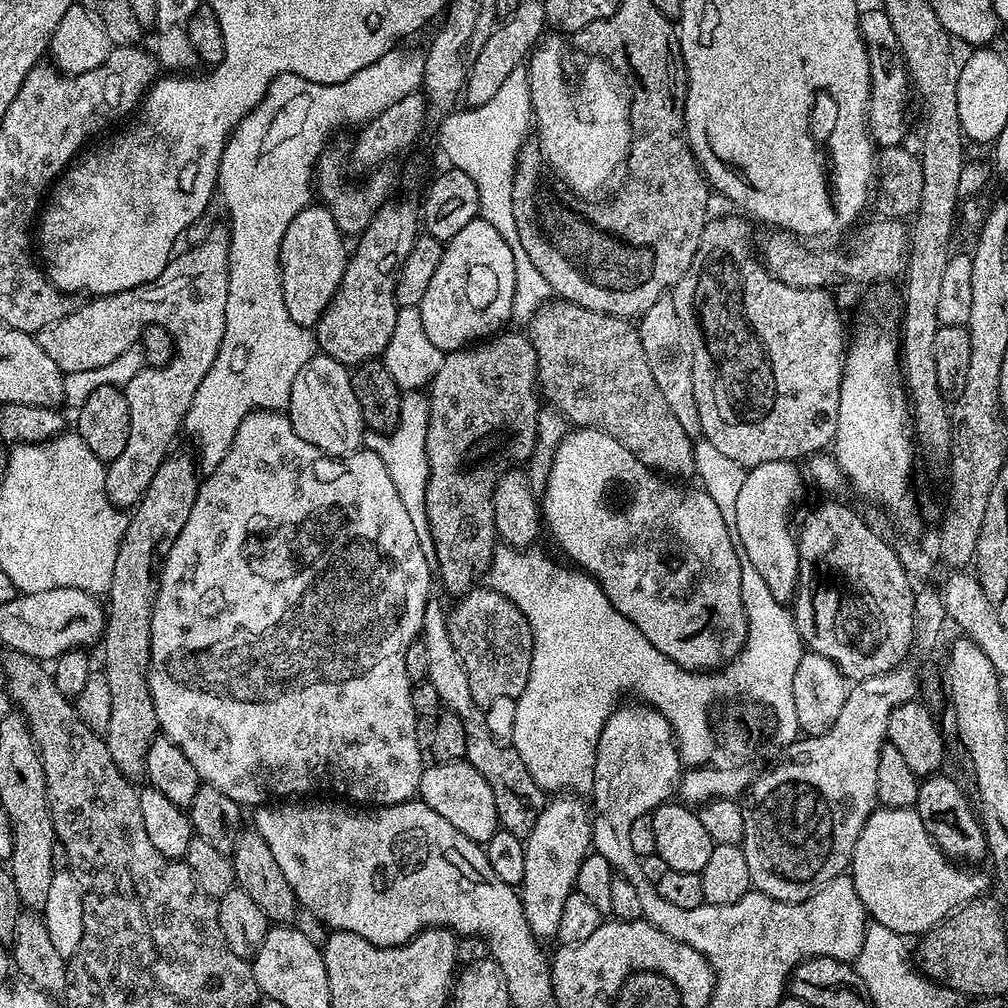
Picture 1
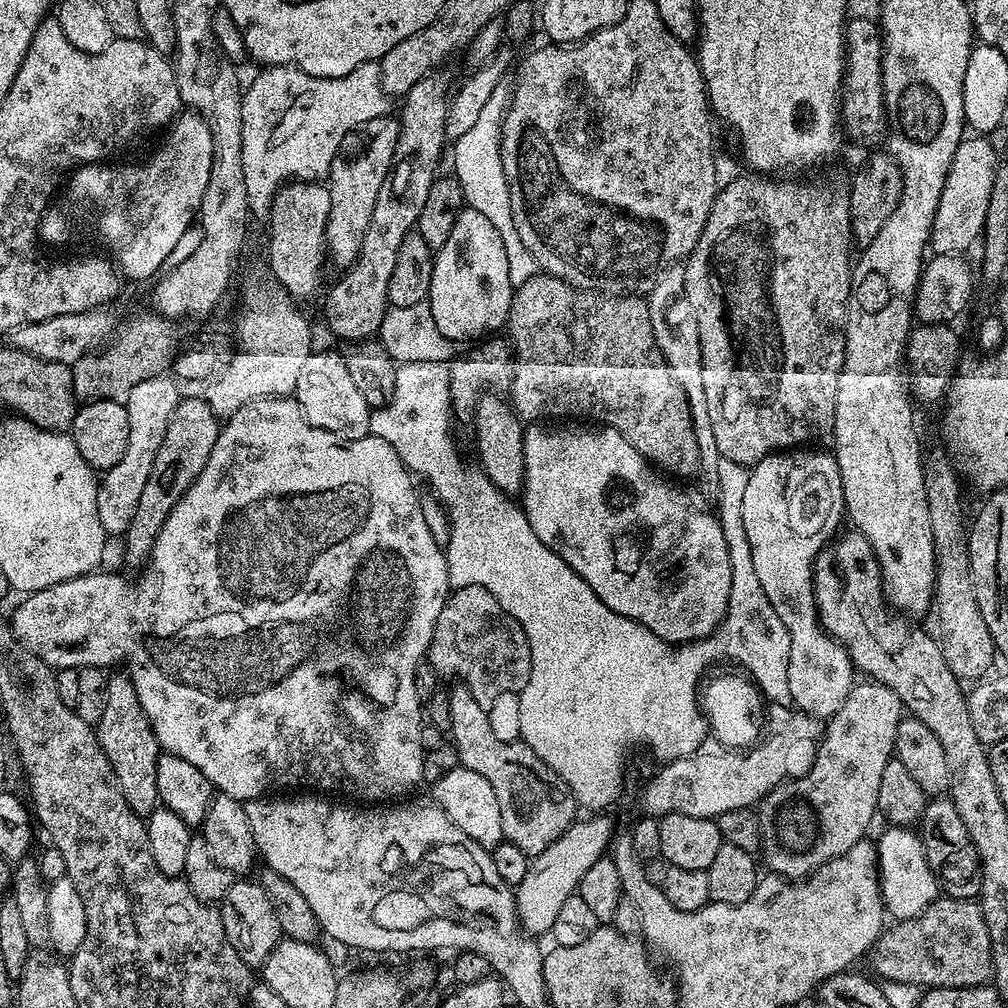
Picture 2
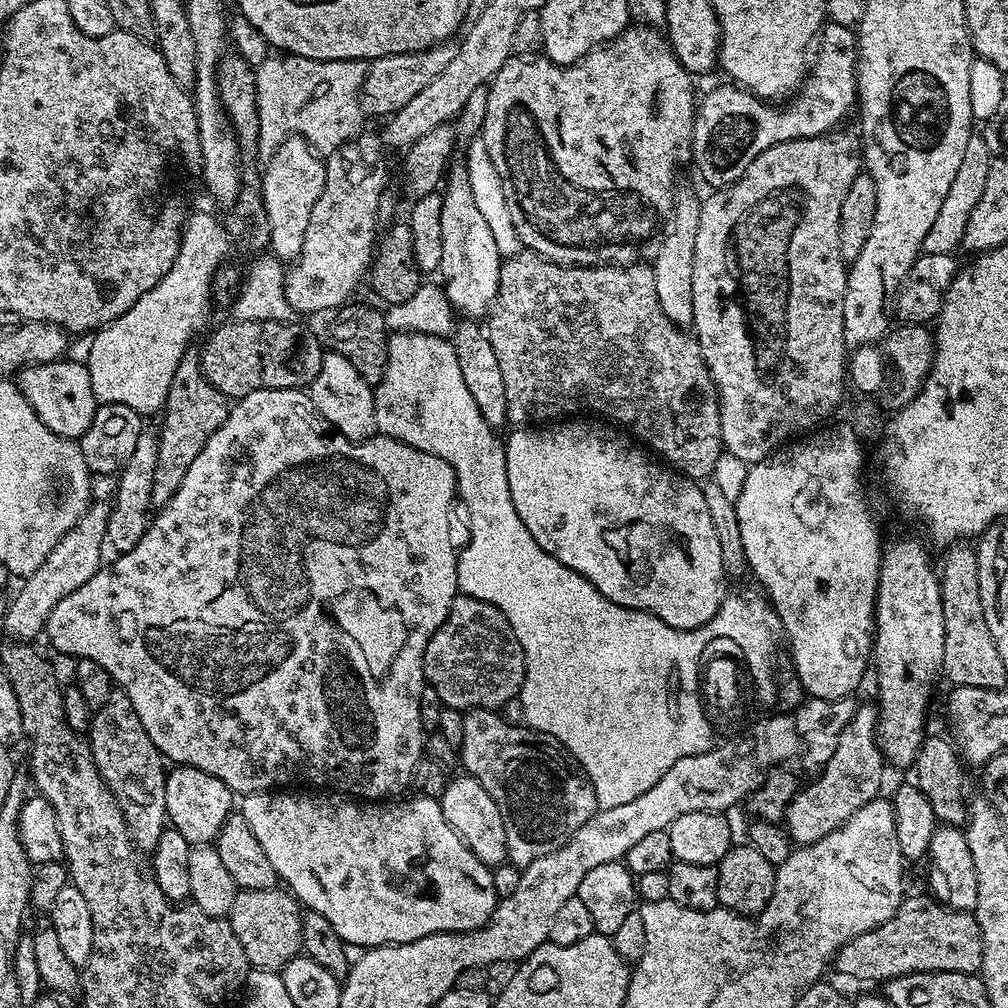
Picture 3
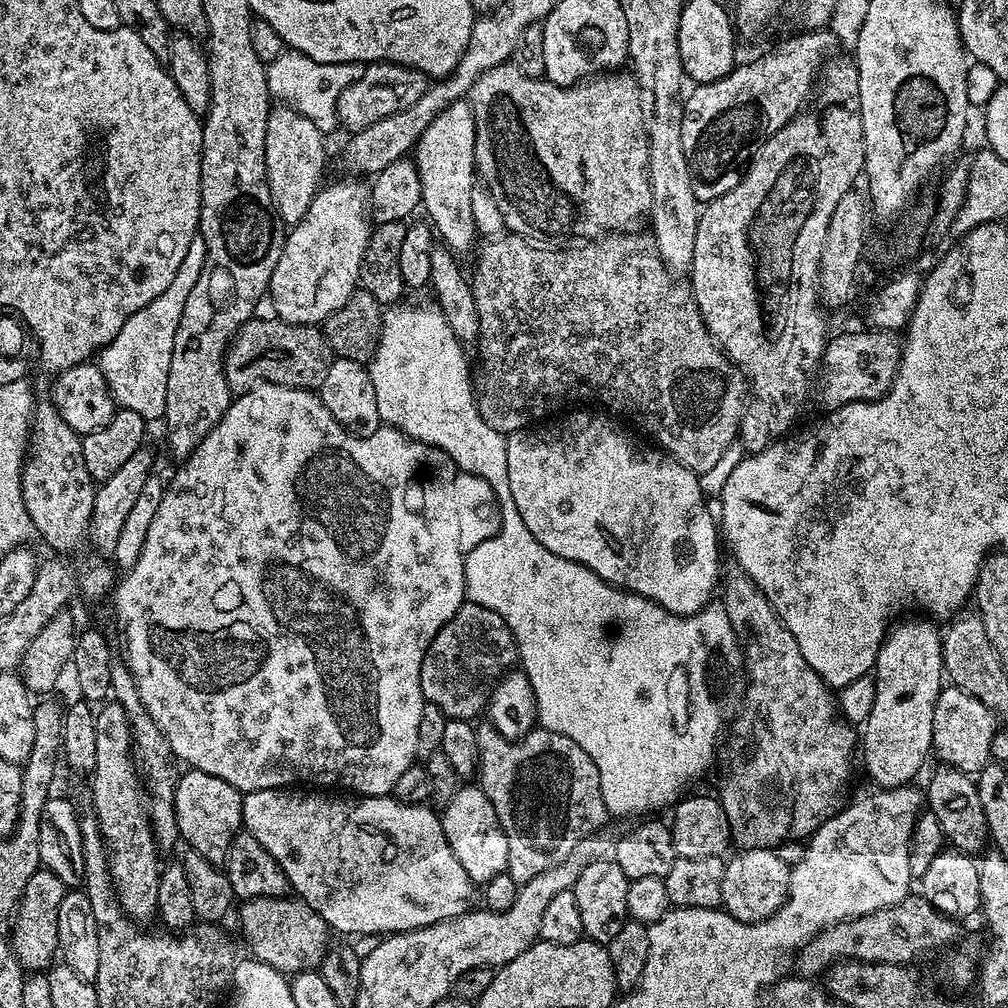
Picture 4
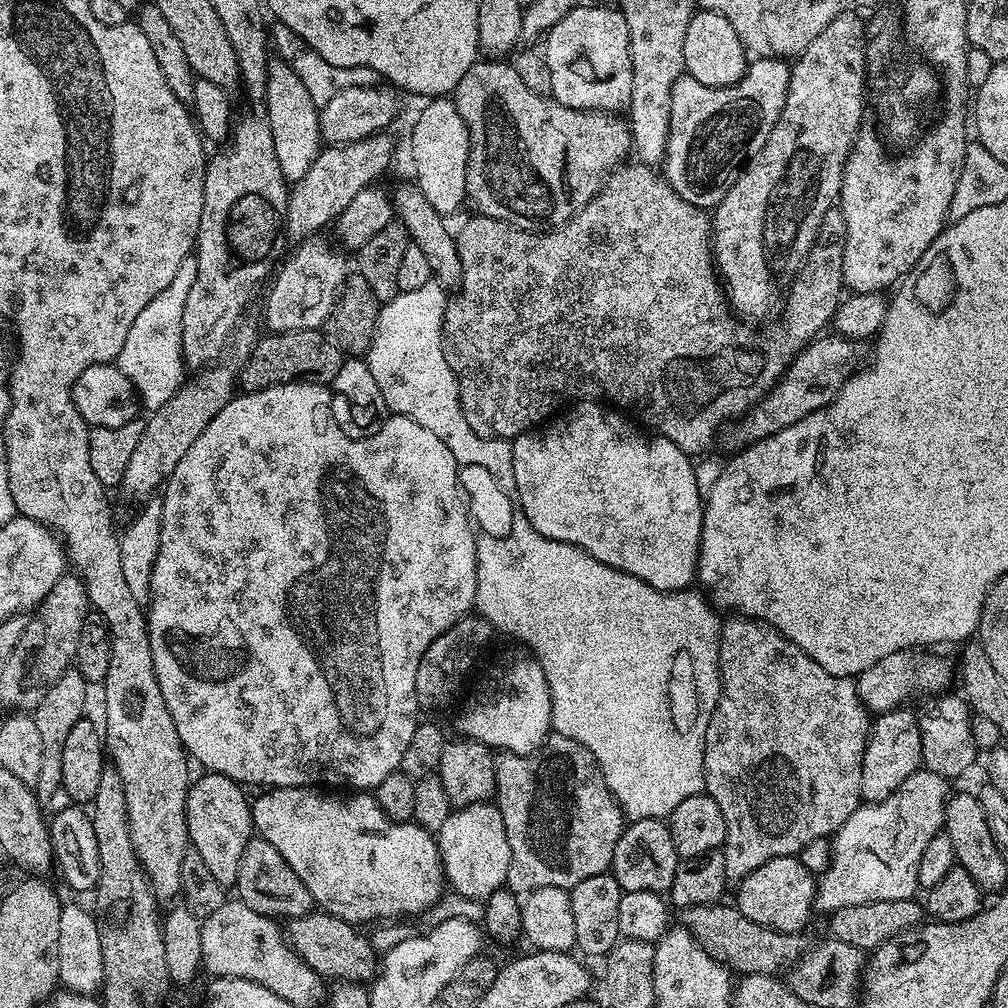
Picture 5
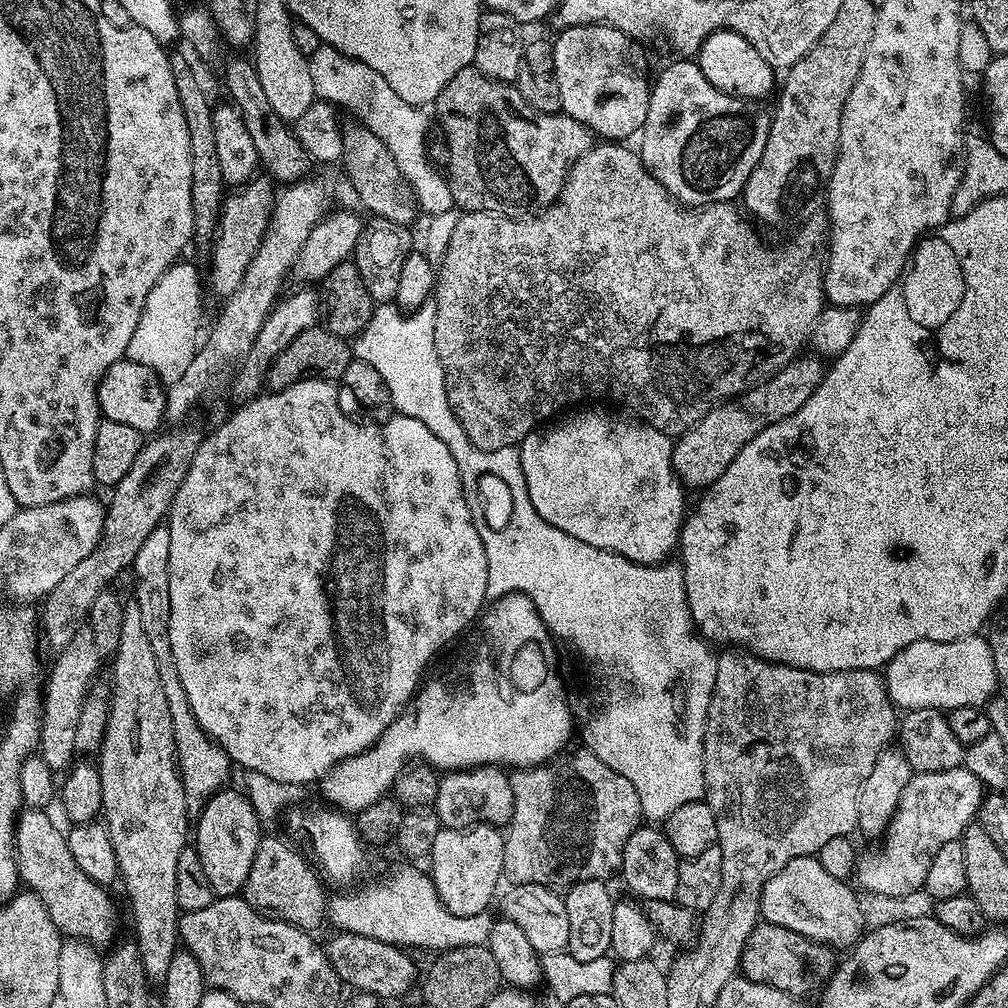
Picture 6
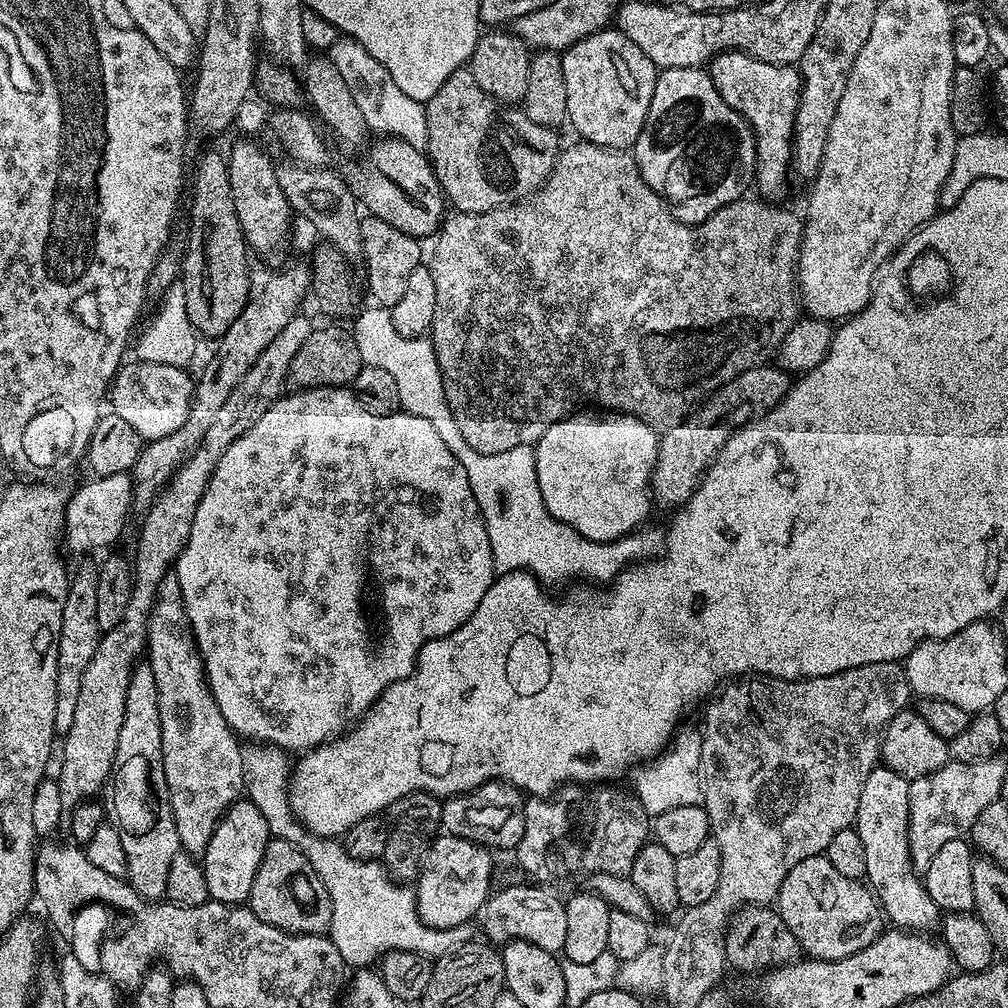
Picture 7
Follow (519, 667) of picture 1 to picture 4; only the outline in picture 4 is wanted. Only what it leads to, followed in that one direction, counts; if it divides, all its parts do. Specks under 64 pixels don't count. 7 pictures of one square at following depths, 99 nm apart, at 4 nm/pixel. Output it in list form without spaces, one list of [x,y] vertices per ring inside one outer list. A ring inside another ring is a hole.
[[[465,602],[456,611],[454,618],[450,618],[450,622],[446,622],[442,630],[438,630],[438,634],[430,642],[422,658],[420,671],[422,694],[425,701],[438,706],[447,719],[475,721],[477,719],[475,716],[479,712],[481,715],[487,709],[493,688],[500,683],[502,677],[517,663],[517,660],[516,640],[512,637],[512,631],[506,626],[504,619],[486,606]]]

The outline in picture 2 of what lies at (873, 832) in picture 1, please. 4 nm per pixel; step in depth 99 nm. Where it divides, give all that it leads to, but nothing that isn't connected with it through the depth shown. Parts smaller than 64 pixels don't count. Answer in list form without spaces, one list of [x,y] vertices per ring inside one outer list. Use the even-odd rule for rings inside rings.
[[[885,827],[876,845],[876,867],[880,874],[880,892],[889,917],[909,920],[920,916],[941,895],[942,888],[936,879],[936,871],[926,858],[926,850],[919,835],[911,827]]]

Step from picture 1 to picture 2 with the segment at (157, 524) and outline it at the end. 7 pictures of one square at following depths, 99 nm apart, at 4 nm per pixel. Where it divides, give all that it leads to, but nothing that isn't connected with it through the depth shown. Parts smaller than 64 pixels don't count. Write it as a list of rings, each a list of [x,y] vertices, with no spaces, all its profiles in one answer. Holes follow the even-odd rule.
[[[181,399],[174,410],[174,418],[170,418],[170,426],[166,426],[166,438],[162,438],[162,446],[154,458],[154,466],[150,466],[150,478],[146,478],[146,487],[138,498],[134,519],[122,537],[124,556],[130,567],[139,569],[147,564],[158,532],[162,530],[162,526],[166,526],[166,518],[170,518],[170,510],[178,506],[186,490],[190,490],[198,474],[202,474],[202,466],[206,466],[206,458],[210,458],[214,442],[218,442],[221,427],[221,417],[214,414],[207,399]],[[116,670],[109,675],[106,710],[102,710],[102,718],[94,727],[130,810],[137,812],[141,818],[148,817],[161,803],[156,783],[162,749],[142,710],[142,702],[138,702],[138,690],[134,690],[134,682],[127,671]]]

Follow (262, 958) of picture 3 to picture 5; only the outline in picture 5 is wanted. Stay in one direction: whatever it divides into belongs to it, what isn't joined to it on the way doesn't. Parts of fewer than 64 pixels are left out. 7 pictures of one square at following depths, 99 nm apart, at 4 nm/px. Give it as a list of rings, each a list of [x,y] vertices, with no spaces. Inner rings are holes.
[[[313,910],[297,920],[287,921],[286,939],[292,948],[304,959],[306,966],[310,966],[318,975],[325,978],[335,978],[340,982],[368,982],[375,977],[378,971],[378,952],[372,949],[372,944],[363,936],[363,931],[357,930],[353,925],[332,916],[323,910]]]

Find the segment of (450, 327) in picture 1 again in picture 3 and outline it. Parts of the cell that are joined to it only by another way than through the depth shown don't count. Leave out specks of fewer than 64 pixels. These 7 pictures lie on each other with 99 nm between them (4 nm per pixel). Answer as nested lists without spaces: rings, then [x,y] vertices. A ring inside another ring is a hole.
[[[453,163],[442,184],[442,262],[439,275],[444,276],[444,292],[461,317],[480,318],[491,309],[498,294],[501,263],[494,234],[490,234],[490,226],[474,203],[468,172],[463,163]]]

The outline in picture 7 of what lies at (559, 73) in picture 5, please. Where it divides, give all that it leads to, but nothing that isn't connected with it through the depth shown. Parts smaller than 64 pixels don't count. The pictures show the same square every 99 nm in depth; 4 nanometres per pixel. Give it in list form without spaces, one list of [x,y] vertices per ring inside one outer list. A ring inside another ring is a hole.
[[[609,26],[570,46],[560,57],[566,78],[567,123],[581,141],[603,148],[631,149],[642,134],[658,69],[626,34]]]

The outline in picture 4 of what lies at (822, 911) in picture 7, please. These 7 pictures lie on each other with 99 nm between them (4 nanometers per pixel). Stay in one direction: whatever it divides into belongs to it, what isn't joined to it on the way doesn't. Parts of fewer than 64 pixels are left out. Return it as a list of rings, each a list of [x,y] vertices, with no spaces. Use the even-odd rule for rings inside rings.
[[[748,848],[736,855],[740,856],[725,863],[720,903],[723,911],[729,912],[744,924],[756,924],[773,916],[788,899],[792,869],[771,848]]]

